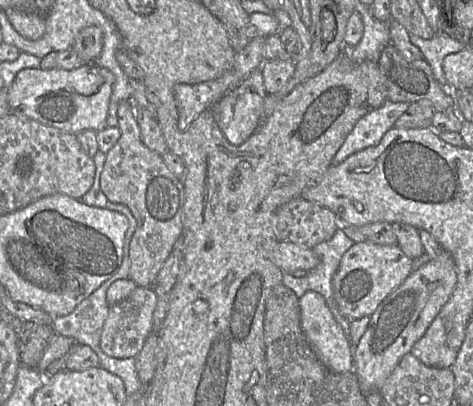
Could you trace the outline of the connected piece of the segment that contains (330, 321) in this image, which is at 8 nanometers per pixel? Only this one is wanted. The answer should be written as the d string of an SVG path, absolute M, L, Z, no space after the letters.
M307 291L299 298L301 327L313 352L329 370L336 373L353 371L353 358L350 350L350 342L338 322L335 320L324 297L315 291Z

